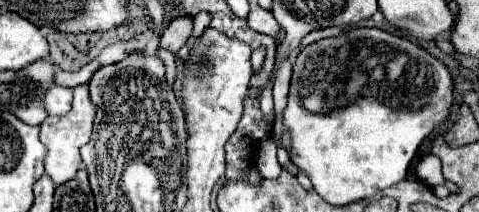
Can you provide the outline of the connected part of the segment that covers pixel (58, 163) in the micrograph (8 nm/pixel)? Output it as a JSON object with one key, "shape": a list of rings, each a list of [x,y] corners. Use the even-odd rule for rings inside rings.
{"shape":[[[81,84],[77,88],[73,88],[73,110],[63,114],[63,116],[49,116],[43,124],[41,124],[41,142],[47,146],[47,156],[45,156],[45,172],[49,174],[49,178],[53,180],[55,186],[65,184],[67,180],[71,180],[81,164],[81,156],[79,150],[83,144],[89,142],[91,138],[91,130],[93,130],[93,118],[97,112],[97,106],[93,106],[91,98],[89,98],[89,88],[87,84]]]}

